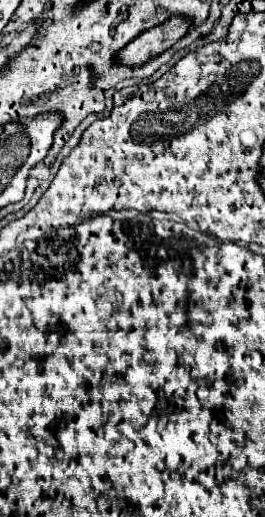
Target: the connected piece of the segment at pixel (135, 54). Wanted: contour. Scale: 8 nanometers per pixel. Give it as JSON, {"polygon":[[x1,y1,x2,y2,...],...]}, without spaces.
{"polygon":[[172,17,144,33,140,33,134,41,130,41,126,47,122,47,114,61,122,67,142,67,166,49,170,49,178,39,182,39,188,31,190,21,184,17]]}

